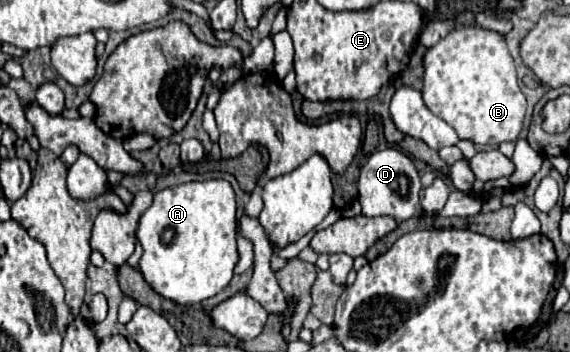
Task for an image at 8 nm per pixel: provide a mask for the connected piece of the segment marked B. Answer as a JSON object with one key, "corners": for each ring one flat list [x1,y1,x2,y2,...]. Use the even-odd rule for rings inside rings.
{"corners":[[461,27,449,31,439,43,427,49,423,55,423,101,433,115,447,121,461,139,471,139,477,145,499,145,503,141,515,141,521,127,523,115,527,109,525,95,519,89,513,57,507,49,503,35,487,31,481,27]]}

